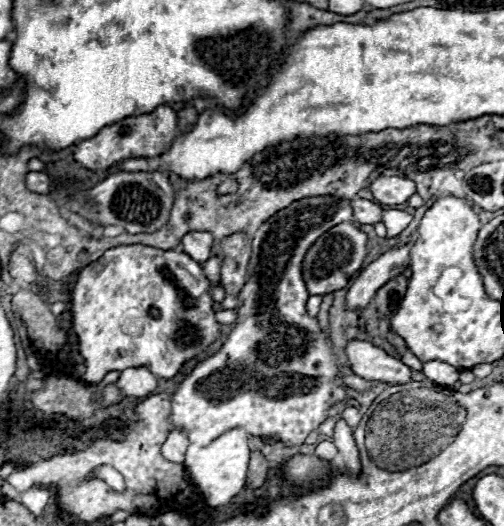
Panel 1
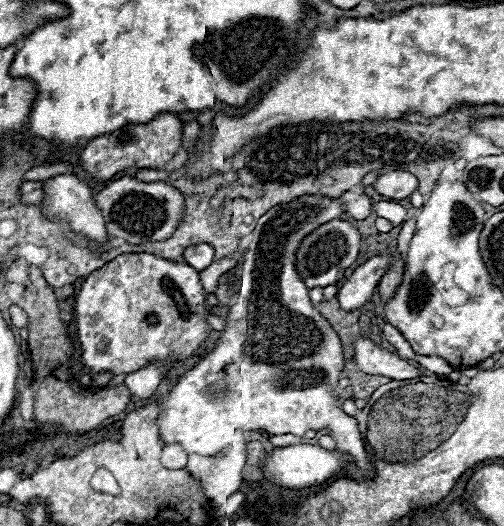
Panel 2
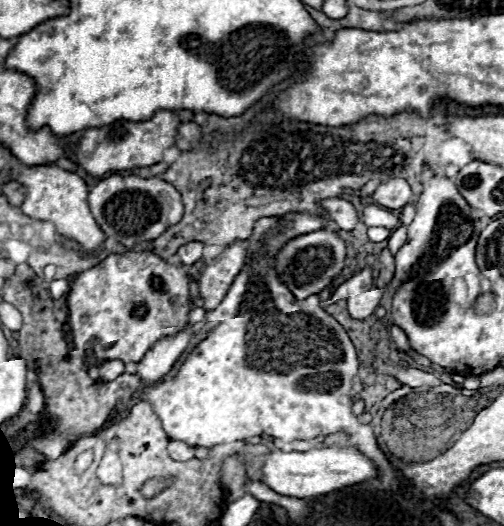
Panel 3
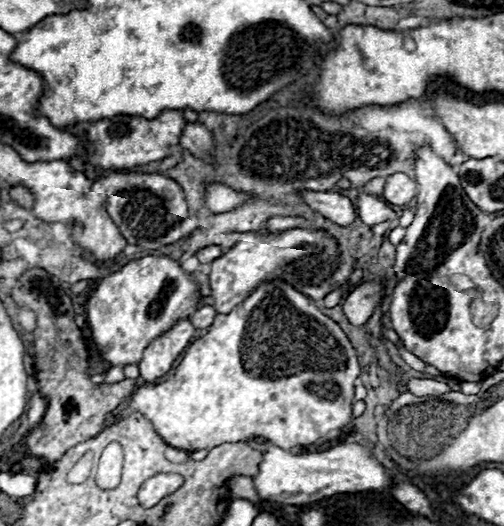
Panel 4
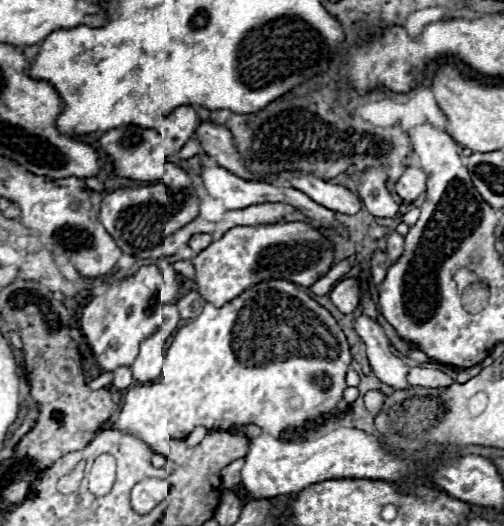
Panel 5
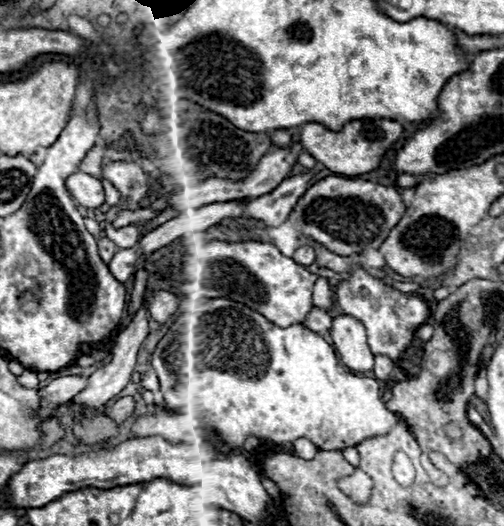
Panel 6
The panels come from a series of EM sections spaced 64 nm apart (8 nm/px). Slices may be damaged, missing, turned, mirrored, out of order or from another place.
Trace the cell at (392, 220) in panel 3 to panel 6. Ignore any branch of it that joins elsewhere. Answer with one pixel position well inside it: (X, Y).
(125, 177)

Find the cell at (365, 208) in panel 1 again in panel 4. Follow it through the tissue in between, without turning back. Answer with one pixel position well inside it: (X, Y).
(336, 207)

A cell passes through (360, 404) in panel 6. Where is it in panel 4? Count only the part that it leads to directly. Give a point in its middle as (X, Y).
(275, 368)

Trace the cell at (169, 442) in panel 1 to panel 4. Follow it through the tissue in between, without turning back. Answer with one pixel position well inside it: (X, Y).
(174, 455)

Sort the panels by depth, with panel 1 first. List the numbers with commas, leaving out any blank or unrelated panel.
1, 2, 3, 4, 5, 6

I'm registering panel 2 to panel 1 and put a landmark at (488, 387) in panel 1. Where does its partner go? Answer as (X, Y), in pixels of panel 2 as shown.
(487, 380)

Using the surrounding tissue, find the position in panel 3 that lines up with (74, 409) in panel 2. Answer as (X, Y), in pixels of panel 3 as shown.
(82, 400)

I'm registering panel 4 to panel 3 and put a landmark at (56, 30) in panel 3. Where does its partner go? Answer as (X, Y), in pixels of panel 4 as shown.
(57, 26)

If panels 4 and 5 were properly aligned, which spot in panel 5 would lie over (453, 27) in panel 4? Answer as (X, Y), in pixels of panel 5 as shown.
(461, 19)

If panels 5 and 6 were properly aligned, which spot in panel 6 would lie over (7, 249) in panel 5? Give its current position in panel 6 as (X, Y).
(497, 244)

